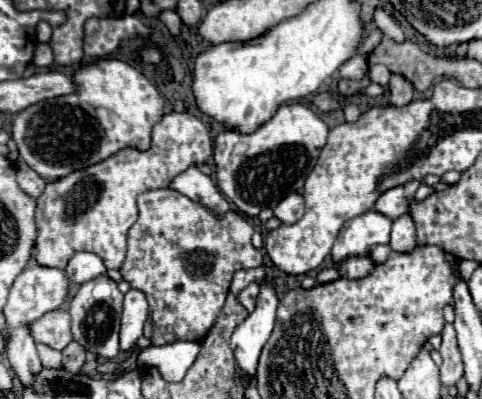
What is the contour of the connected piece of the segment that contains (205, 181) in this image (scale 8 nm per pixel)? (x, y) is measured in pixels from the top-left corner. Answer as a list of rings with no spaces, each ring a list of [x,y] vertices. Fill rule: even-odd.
[[[191,166],[191,168],[187,168],[187,172],[181,172],[179,176],[175,176],[175,180],[171,182],[169,188],[185,194],[191,200],[201,202],[215,216],[221,216],[227,210],[231,210],[231,204],[219,192],[215,182],[207,174],[203,174],[197,166]]]

